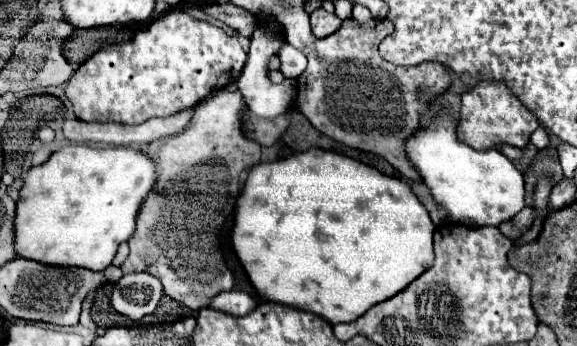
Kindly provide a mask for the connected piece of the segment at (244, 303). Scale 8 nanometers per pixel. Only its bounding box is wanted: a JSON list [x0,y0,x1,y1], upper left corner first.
[210,291,256,315]

